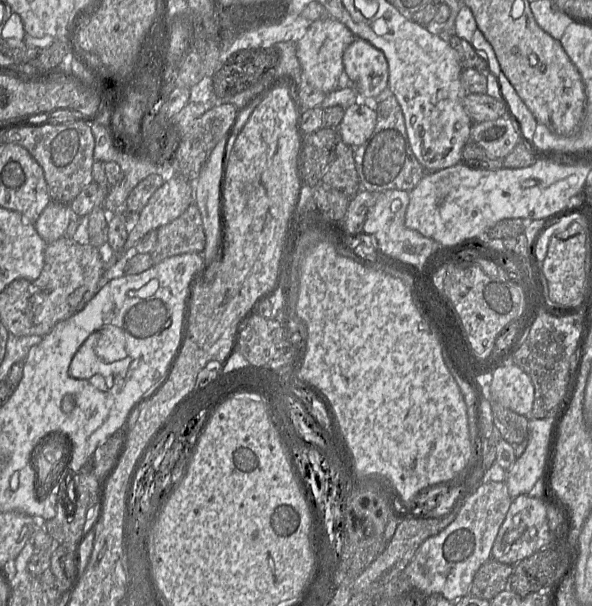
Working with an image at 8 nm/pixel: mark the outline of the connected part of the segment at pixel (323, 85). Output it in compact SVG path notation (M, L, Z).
M330 16L313 21L304 36L296 42L296 55L301 66L303 82L326 95L337 89L339 77L344 72L343 53L355 38L348 27Z

